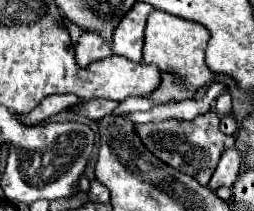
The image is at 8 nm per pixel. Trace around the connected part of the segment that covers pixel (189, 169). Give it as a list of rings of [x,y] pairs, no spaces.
[[[208,112],[204,116],[194,118],[192,122],[178,122],[178,120],[166,120],[160,124],[138,124],[136,132],[142,138],[144,146],[158,156],[162,162],[166,162],[168,166],[194,176],[194,180],[198,180],[198,184],[208,186],[208,180],[220,160],[222,150],[232,148],[234,146],[234,138],[226,136],[220,132],[218,128],[220,118],[216,112]]]

